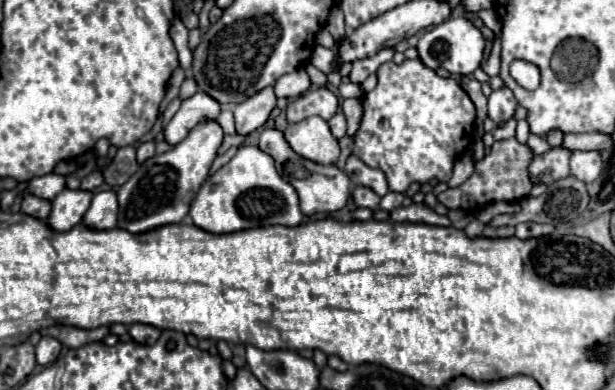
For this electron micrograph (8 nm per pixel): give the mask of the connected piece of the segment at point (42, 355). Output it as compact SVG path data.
M43 336L43 338L39 340L37 348L35 348L37 364L47 366L47 364L55 362L57 356L59 356L59 352L61 352L61 342L55 340L55 338L51 338L51 336Z

